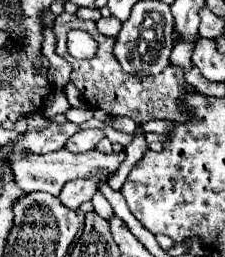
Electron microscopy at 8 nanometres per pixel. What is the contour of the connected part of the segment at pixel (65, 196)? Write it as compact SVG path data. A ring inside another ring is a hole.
M92 177L90 181L88 179L76 179L76 181L70 181L64 185L62 193L60 193L60 201L62 205L66 205L68 209L74 209L78 211L78 207L84 203L84 201L90 201L96 193L96 185L102 183L104 179L98 179L98 177Z

